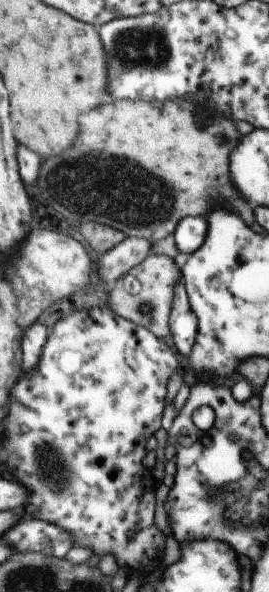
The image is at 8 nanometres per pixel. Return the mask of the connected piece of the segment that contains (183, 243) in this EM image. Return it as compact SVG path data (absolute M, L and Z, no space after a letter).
M186 216L172 233L175 247L185 255L194 253L204 242L206 229L208 225L204 216Z

